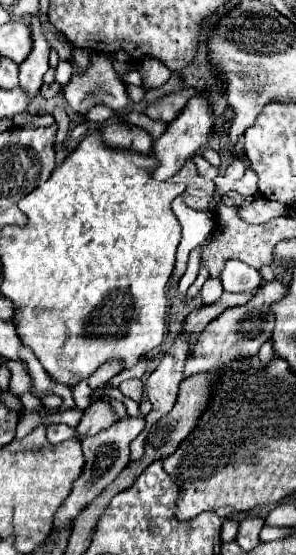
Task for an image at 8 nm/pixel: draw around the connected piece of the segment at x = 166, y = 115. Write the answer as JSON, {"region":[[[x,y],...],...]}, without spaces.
{"region":[[[181,90],[181,92],[173,92],[173,94],[167,94],[155,102],[151,102],[145,110],[145,114],[153,120],[163,120],[163,122],[171,122],[179,110],[183,110],[183,106],[187,104],[187,100],[193,96],[195,92],[193,90]]]}

